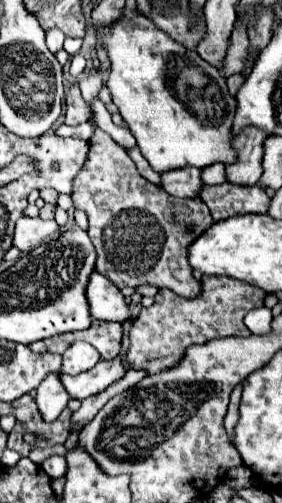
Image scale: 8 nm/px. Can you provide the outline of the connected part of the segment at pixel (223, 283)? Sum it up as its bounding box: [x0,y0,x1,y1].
[124,276,264,374]

